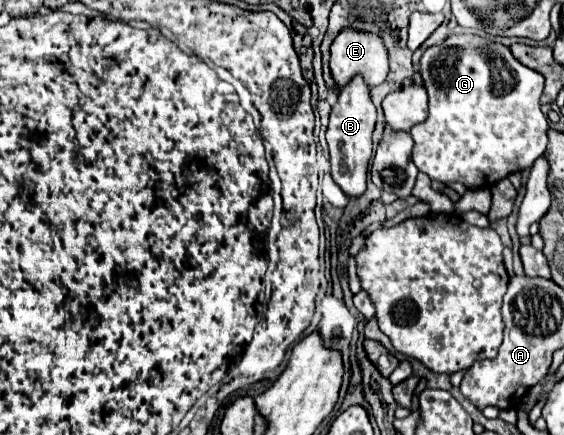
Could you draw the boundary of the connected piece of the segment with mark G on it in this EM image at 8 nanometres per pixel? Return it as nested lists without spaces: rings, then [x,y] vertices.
[[[452,34],[440,44],[426,48],[420,58],[420,76],[430,102],[424,124],[410,130],[410,136],[414,138],[412,160],[430,180],[444,184],[460,182],[470,190],[492,188],[512,172],[530,168],[534,160],[544,154],[548,144],[548,122],[540,110],[544,76],[520,64],[508,46],[476,34]]]

